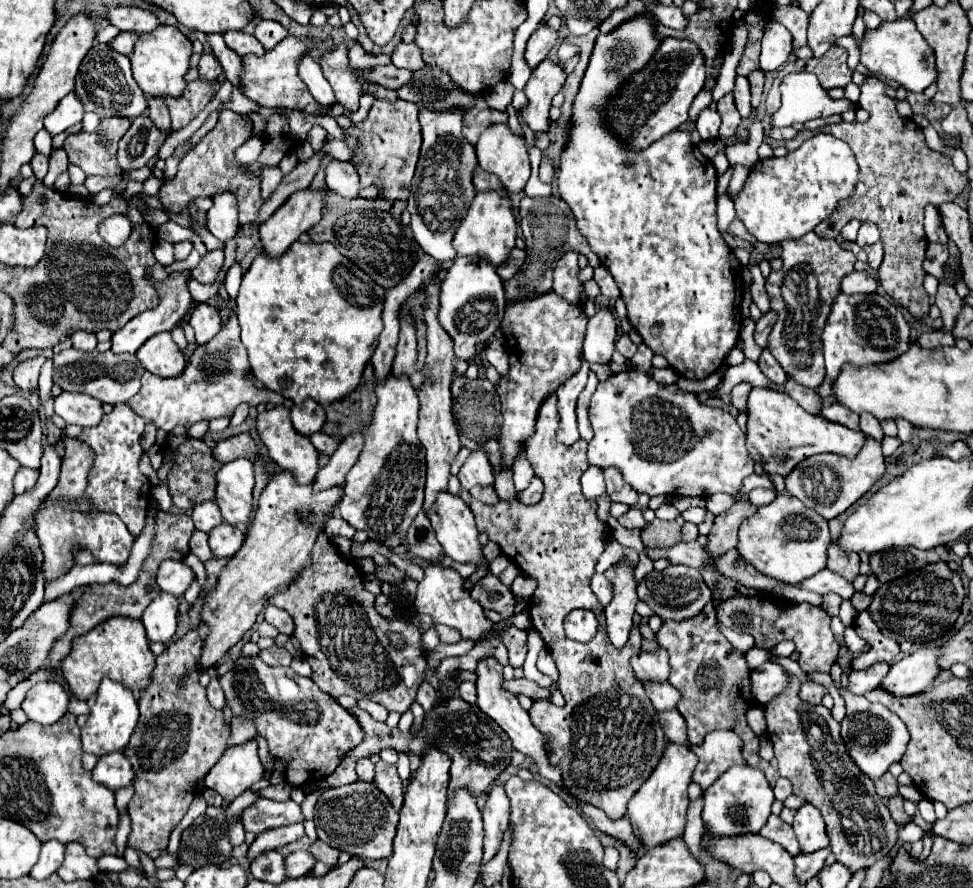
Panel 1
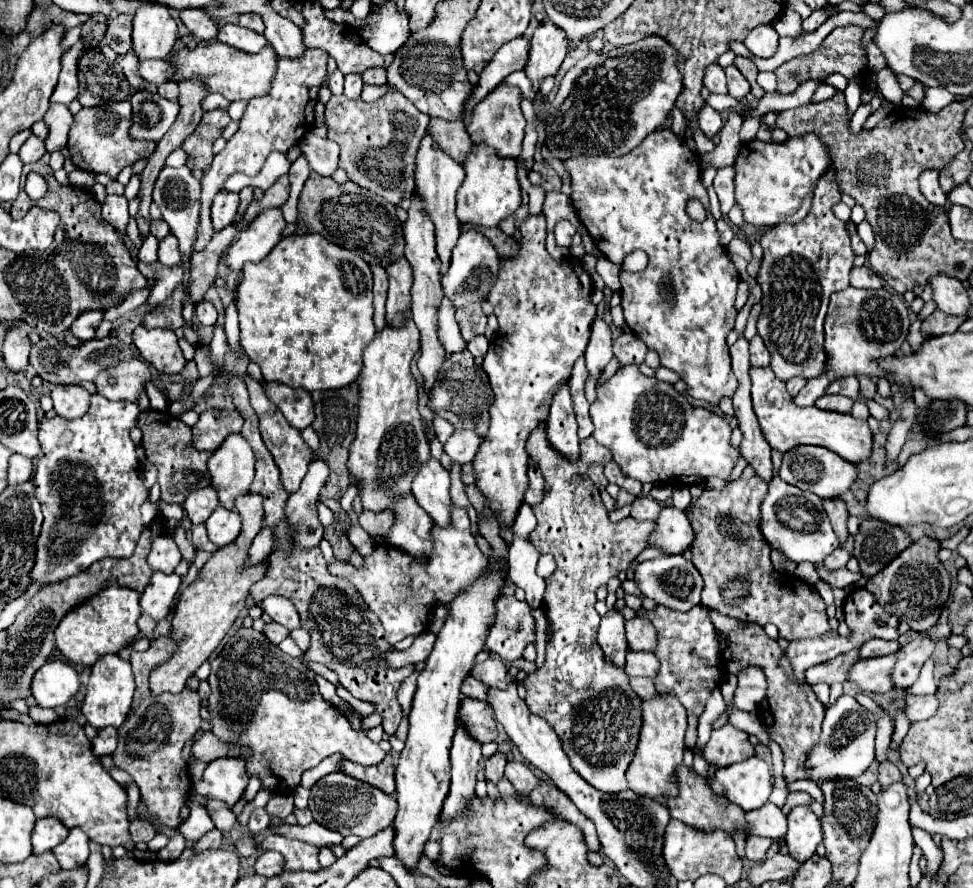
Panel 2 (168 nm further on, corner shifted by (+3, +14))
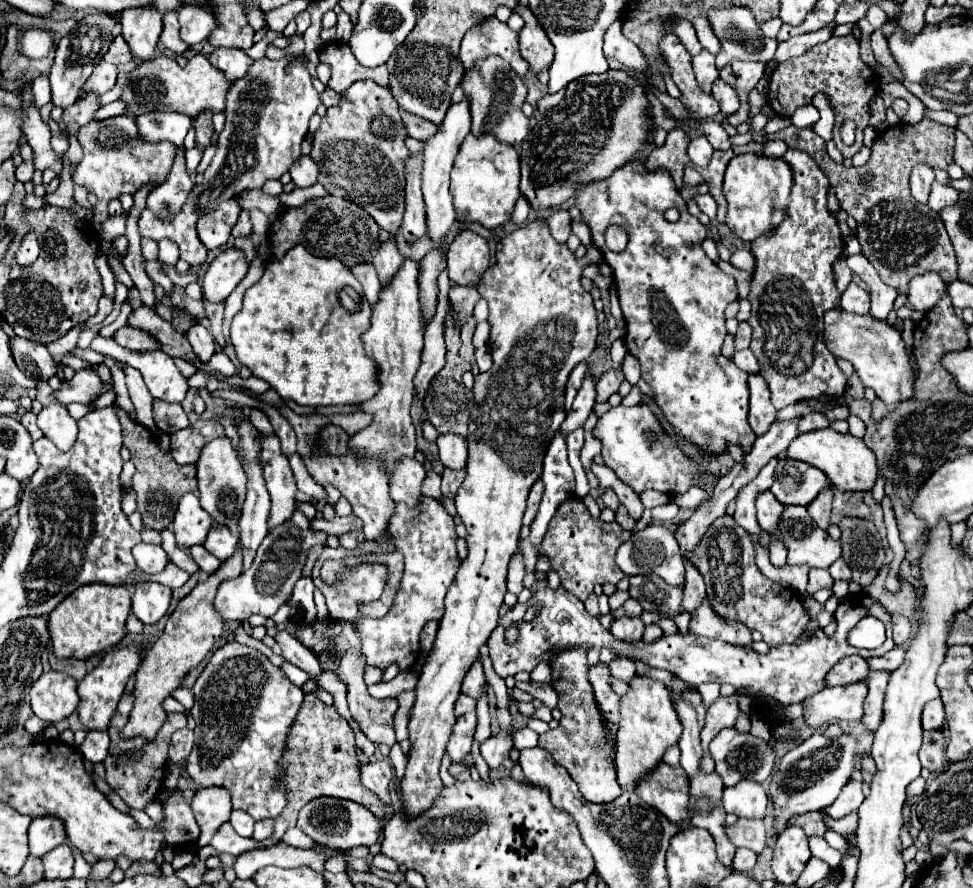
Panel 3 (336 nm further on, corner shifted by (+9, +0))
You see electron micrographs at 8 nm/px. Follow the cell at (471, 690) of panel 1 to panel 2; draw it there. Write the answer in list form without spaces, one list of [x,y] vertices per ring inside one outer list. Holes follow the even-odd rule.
[[[471,674],[463,680],[463,686],[461,686],[461,692],[463,696],[469,696],[469,698],[477,698],[477,700],[485,700],[485,694],[487,694],[487,686],[481,684],[481,680],[473,678]]]

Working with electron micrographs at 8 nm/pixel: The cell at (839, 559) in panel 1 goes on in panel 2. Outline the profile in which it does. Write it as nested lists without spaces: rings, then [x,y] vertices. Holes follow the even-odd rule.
[[[835,498],[835,500],[823,500],[823,508],[831,520],[831,526],[839,538],[839,546],[845,546],[847,538],[849,538],[849,532],[847,532],[847,506],[843,500]]]

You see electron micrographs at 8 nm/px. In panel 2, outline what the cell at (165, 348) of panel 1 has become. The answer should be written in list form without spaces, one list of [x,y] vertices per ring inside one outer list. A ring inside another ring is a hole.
[[[137,326],[133,330],[133,344],[143,360],[147,360],[161,374],[177,374],[185,366],[185,358],[177,344],[175,332]]]

